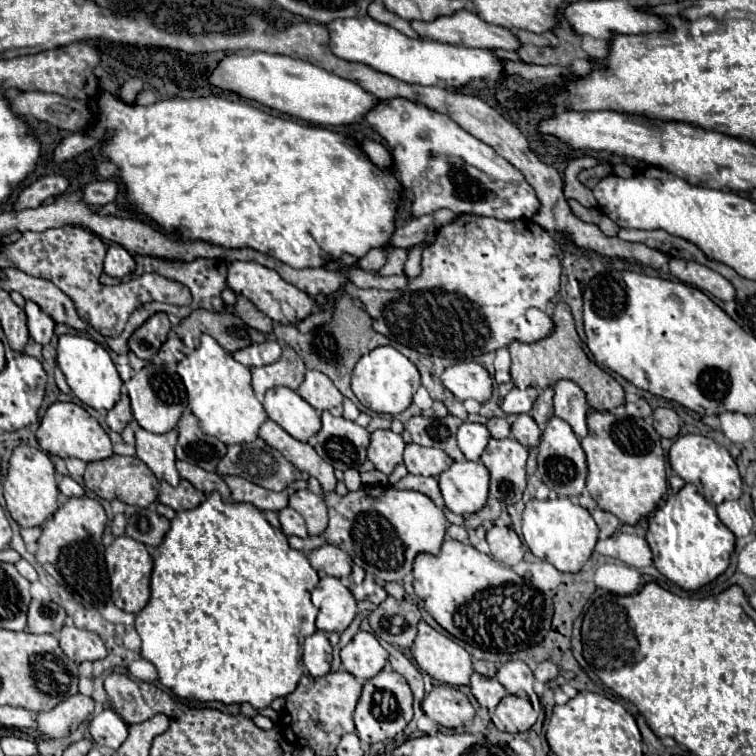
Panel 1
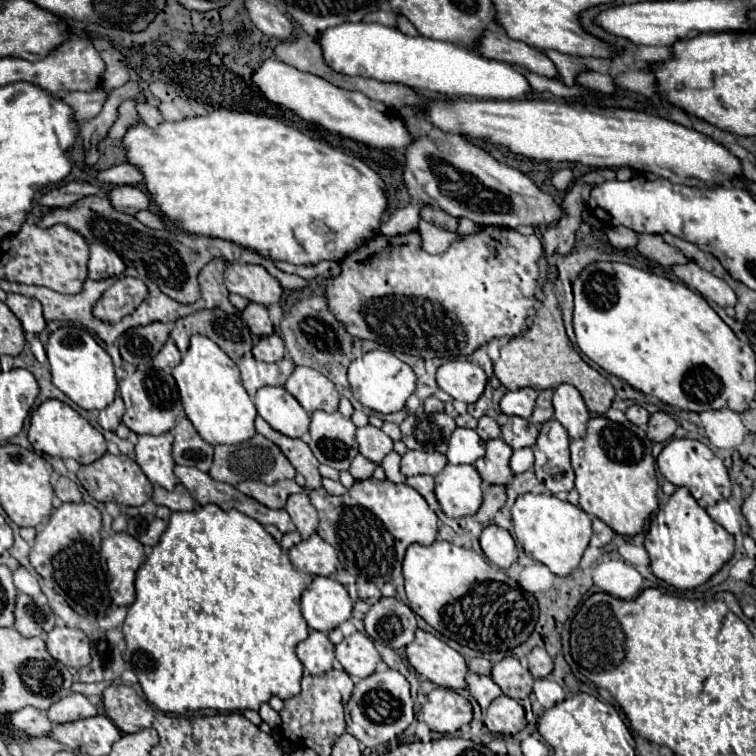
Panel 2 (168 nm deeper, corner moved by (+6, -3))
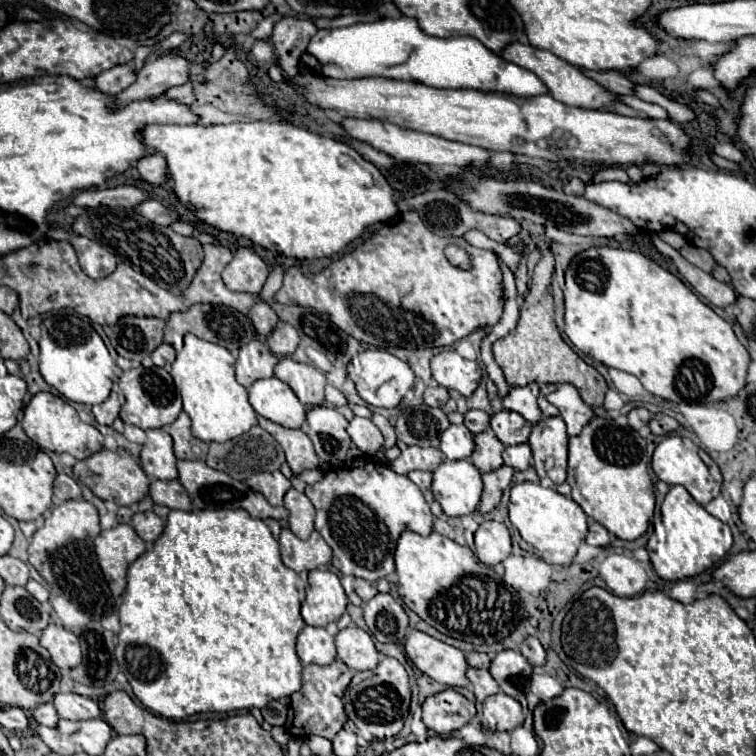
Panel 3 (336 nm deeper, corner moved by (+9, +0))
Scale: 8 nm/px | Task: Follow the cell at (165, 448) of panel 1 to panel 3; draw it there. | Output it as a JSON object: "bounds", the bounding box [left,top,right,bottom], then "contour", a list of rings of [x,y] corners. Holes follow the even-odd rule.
{"bounds":[141,429,177,481],"contour":[[[147,429],[147,441],[141,449],[143,471],[155,479],[173,481],[177,479],[175,461],[171,435],[165,429]]]}

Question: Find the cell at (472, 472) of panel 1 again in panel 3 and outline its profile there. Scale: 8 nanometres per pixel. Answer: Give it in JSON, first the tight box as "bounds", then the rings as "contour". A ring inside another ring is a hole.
{"bounds":[433,461,483,517],"contour":[[[443,461],[433,473],[433,495],[449,517],[469,515],[477,509],[483,483],[477,467],[467,461]]]}

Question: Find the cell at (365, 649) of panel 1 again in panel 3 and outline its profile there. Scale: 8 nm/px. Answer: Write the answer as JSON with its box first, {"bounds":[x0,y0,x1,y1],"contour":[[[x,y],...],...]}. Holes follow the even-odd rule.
{"bounds":[335,627,381,671],"contour":[[[347,627],[339,631],[335,637],[335,647],[337,657],[351,671],[373,669],[381,659],[381,653],[375,649],[371,635],[359,627]]]}

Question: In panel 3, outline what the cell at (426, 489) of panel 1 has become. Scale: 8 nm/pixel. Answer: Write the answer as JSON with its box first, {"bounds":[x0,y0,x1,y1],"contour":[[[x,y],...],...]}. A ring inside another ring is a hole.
{"bounds":[407,471,433,503],"contour":[[[411,471],[407,475],[423,493],[423,497],[427,499],[427,503],[433,503],[433,493],[431,493],[431,473],[425,473],[425,471]]]}

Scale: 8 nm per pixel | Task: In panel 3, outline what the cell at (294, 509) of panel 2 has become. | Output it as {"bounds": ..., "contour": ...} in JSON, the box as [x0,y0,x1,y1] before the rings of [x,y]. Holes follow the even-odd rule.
{"bounds":[285,489,315,539],"contour":[[[289,489],[285,493],[285,507],[289,511],[289,529],[299,539],[307,539],[313,531],[313,519],[315,519],[315,507],[307,499],[307,495]]]}

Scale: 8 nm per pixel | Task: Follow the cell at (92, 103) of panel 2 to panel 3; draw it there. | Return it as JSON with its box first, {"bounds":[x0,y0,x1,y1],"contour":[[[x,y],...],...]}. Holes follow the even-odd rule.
{"bounds":[93,65,135,97],"contour":[[[117,65],[117,67],[93,77],[93,89],[101,91],[103,95],[115,97],[119,91],[129,87],[133,81],[135,81],[135,71],[129,69],[127,65]]]}

